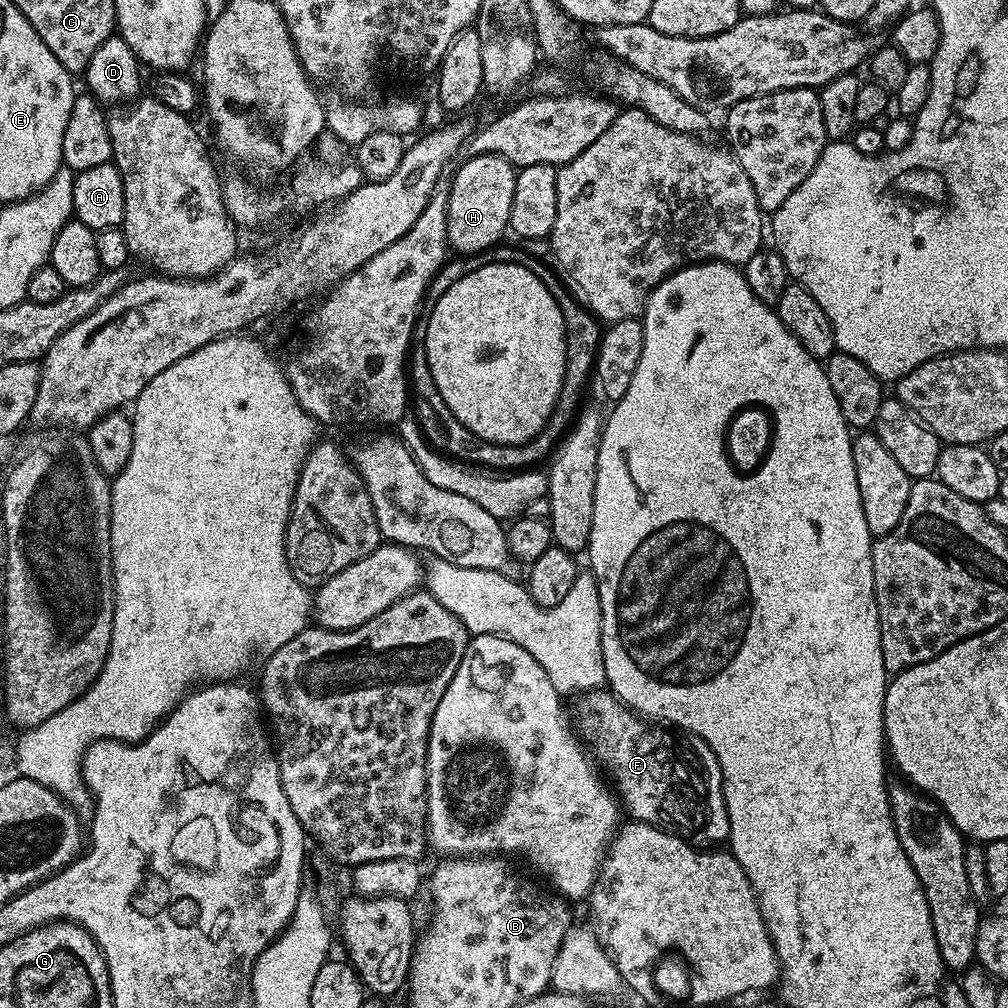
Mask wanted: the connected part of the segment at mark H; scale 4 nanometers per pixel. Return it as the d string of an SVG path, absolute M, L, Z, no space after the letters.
M468 156L447 189L448 247L456 254L484 254L497 247L509 231L517 169L505 156Z

